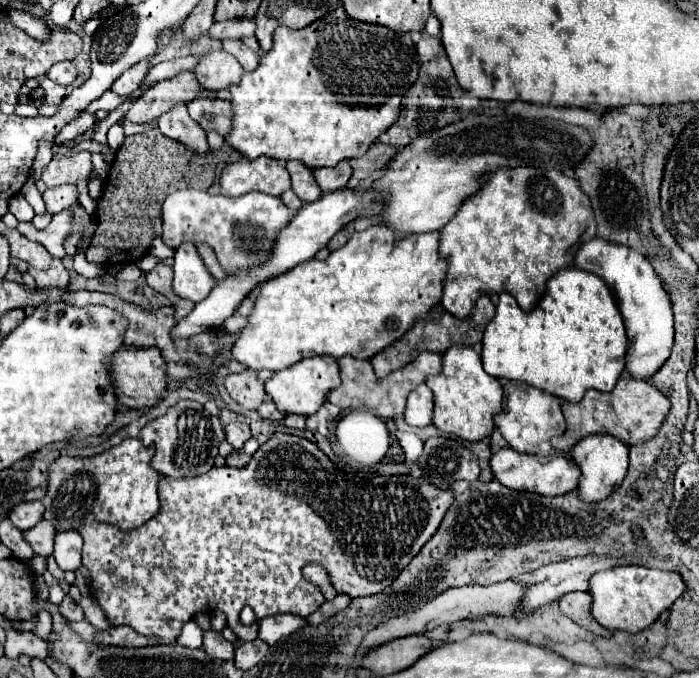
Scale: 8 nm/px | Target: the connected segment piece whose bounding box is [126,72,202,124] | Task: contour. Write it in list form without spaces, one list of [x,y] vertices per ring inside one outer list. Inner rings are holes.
[[[180,72],[170,80],[158,82],[126,112],[126,118],[136,124],[146,124],[172,110],[176,104],[188,104],[200,98],[200,82],[192,72]]]

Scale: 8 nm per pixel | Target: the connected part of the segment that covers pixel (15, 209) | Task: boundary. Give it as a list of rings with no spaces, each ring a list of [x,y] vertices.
[[[20,196],[10,200],[10,212],[18,218],[18,222],[32,222],[32,218],[34,218],[32,206],[24,198],[20,198]]]

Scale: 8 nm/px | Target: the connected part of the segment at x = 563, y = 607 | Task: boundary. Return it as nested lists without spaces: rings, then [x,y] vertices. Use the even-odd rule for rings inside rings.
[[[572,592],[572,594],[564,594],[558,600],[558,608],[562,614],[566,614],[568,618],[572,618],[576,624],[580,624],[582,628],[600,634],[600,636],[612,636],[610,630],[606,630],[604,626],[600,626],[590,608],[592,608],[592,596],[588,592]]]

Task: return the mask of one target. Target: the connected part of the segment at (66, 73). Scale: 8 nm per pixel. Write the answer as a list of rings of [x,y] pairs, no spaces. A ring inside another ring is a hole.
[[[62,62],[62,64],[54,64],[48,72],[48,78],[62,84],[62,86],[70,86],[78,76],[78,70],[72,62]]]

